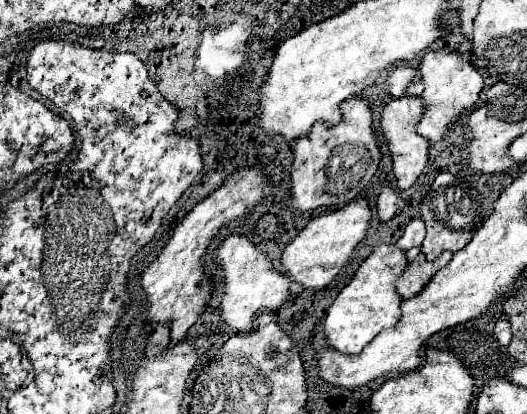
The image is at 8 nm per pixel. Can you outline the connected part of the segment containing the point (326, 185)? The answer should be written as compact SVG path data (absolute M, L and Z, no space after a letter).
M350 98L342 104L342 122L328 128L316 122L310 134L300 138L292 164L292 194L294 208L300 212L316 210L320 206L344 206L360 196L374 172L378 170L382 152L374 132L372 108L364 98Z

